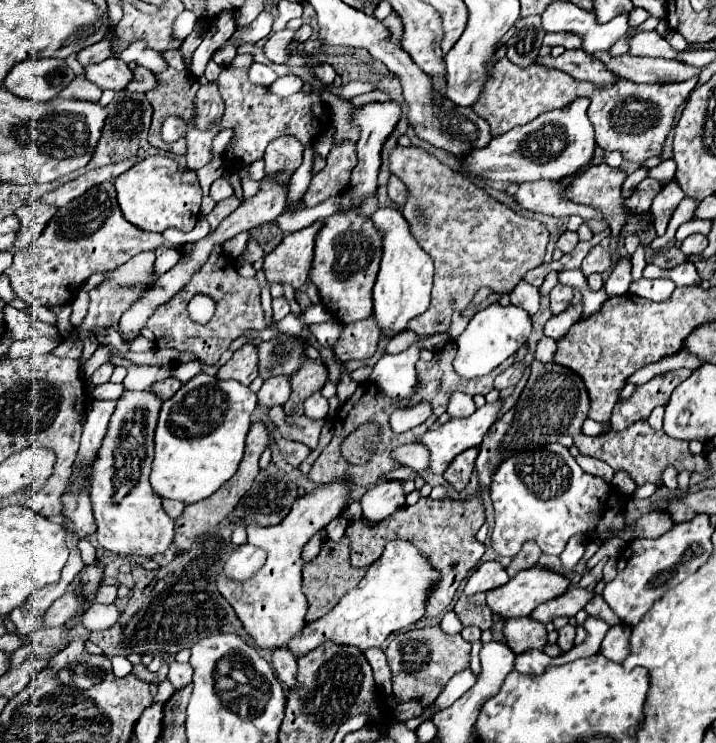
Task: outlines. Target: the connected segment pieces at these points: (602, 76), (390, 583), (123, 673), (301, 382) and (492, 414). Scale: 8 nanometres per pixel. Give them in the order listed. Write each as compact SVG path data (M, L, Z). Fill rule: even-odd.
M583 49L565 51L559 57L551 57L551 55L539 57L539 59L535 59L535 63L551 67L551 69L559 69L579 81L591 81L597 87L605 87L605 85L615 83L615 75L611 71L607 71L601 61L593 59Z
M389 541L379 561L375 561L365 577L351 589L325 617L307 623L287 649L299 659L315 647L331 641L335 645L351 645L359 651L379 647L391 633L403 631L425 615L427 595L439 581L439 573L409 541Z
M113 657L111 663L113 663L113 675L115 677L127 677L133 669L133 665L125 657Z
M305 359L299 373L295 373L291 377L291 397L283 405L285 415L303 415L305 399L327 383L327 375L329 375L329 371L323 363Z
M501 401L487 403L481 409L477 409L471 417L451 419L449 423L433 427L425 435L415 439L415 443L423 443L431 453L429 469L441 475L461 451L477 447L483 441L487 429L495 423L499 409Z

